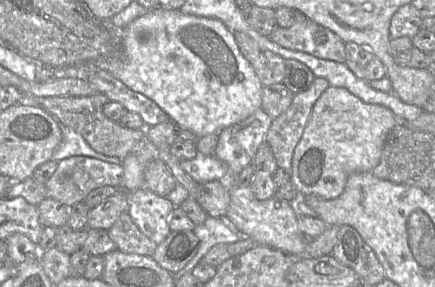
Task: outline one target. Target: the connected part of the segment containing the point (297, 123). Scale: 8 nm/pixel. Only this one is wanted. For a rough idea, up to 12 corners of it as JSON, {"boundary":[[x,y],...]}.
{"boundary":[[315,77],[294,94],[265,141],[289,174],[313,105],[329,86]]}

